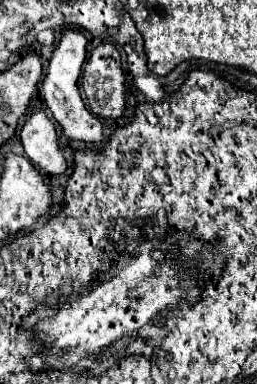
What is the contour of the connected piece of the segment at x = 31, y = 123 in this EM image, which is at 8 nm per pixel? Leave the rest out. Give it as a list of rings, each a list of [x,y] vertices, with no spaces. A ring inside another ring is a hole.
[[[33,110],[27,116],[21,128],[21,144],[25,154],[29,158],[35,158],[35,164],[39,164],[47,174],[65,172],[65,158],[57,146],[55,124],[43,110]]]

